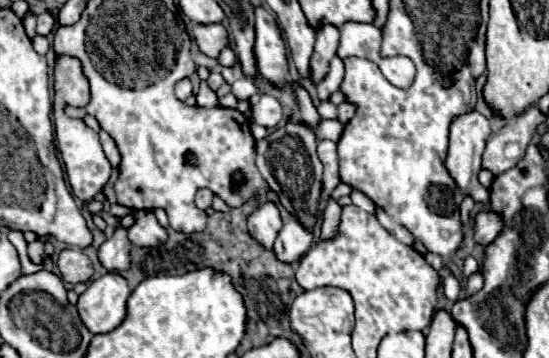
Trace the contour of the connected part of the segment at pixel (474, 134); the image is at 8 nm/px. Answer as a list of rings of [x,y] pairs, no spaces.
[[[477,111],[459,115],[457,119],[453,119],[451,129],[449,129],[449,153],[447,153],[445,165],[457,186],[463,189],[465,195],[471,195],[476,203],[487,204],[489,202],[489,190],[477,181],[477,173],[481,169],[481,153],[485,149],[489,135],[491,135],[491,123]]]

